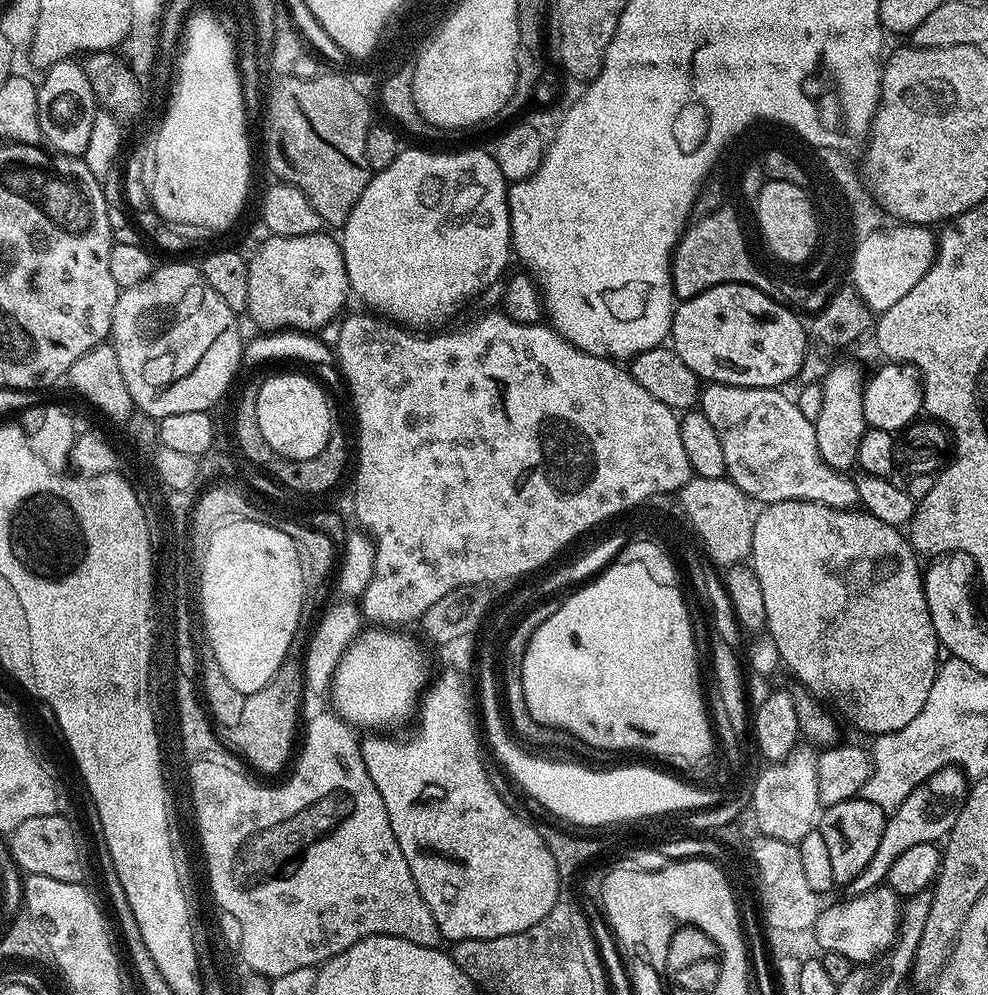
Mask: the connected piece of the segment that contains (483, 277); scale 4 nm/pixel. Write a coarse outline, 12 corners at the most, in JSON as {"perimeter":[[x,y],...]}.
{"perimeter":[[405,147],[342,226],[365,309],[440,330],[513,255],[491,151]]}

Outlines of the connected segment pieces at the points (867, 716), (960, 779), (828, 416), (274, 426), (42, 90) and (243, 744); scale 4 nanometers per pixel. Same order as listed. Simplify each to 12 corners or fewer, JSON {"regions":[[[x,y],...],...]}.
{"regions":[[[769,504],[750,566],[766,632],[869,737],[938,667],[897,525]],[[953,766],[930,774],[885,819],[878,850],[846,885],[861,896],[894,858],[939,845],[968,797]],[[833,363],[815,420],[833,471],[857,467],[865,373]],[[284,372],[255,392],[277,457],[313,458],[334,423],[324,392]],[[60,60],[36,89],[53,153],[80,158],[98,118],[85,65]],[[301,649],[245,696],[230,732],[272,776],[289,767],[306,696]]]}

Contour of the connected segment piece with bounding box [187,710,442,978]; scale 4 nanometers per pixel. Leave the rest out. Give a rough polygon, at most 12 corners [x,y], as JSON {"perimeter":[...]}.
{"perimeter":[[360,740],[286,784],[201,758],[208,884],[265,978],[440,948]]}

